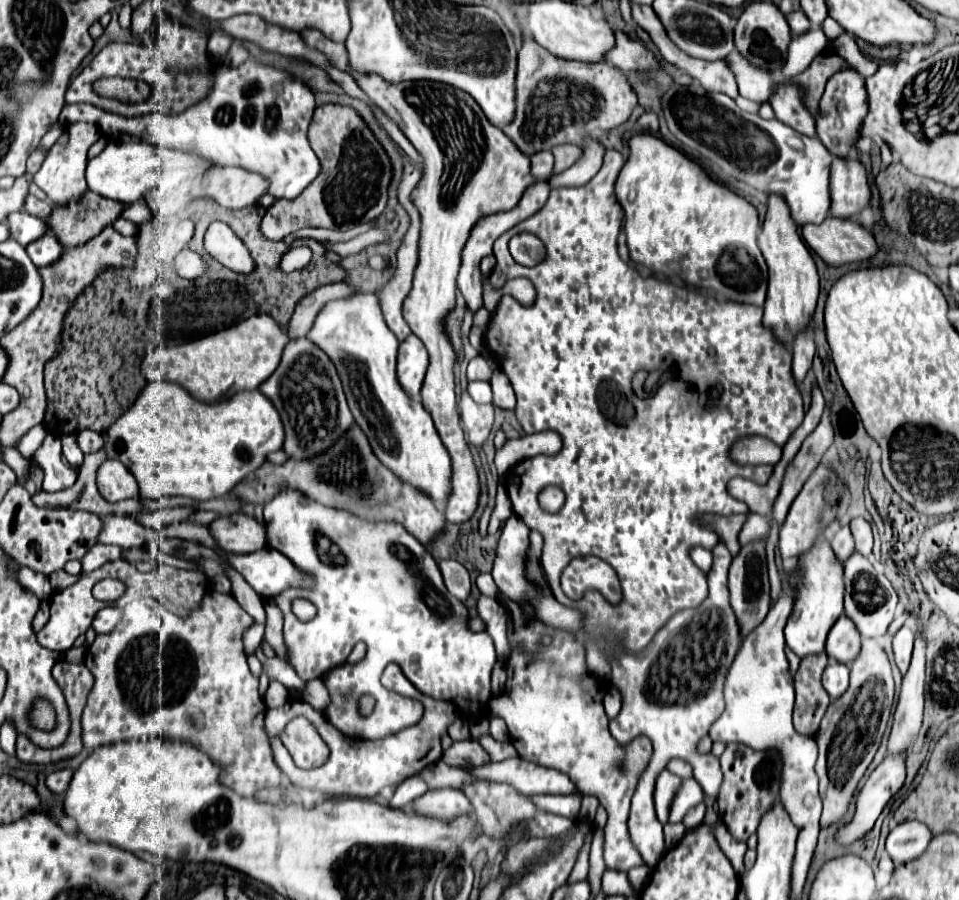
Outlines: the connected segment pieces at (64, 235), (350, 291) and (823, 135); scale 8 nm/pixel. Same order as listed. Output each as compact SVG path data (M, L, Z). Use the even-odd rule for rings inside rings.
M87 191L75 205L69 207L53 207L53 217L49 217L47 225L49 229L57 235L59 243L67 249L71 247L81 247L87 241L91 241L93 237L97 237L105 227L111 227L123 213L127 205L121 201L113 201L113 199L105 199L93 191Z
M333 283L333 285L323 285L321 289L315 289L313 293L305 295L299 303L297 309L289 321L287 333L291 339L295 337L303 337L309 333L309 329L313 327L317 313L335 299L343 299L343 297L353 297L357 293L357 289L353 285L347 283Z
M847 69L845 73L837 73L837 77L831 77L821 97L821 113L815 119L821 143L833 155L847 157L849 147L857 139L857 125L861 125L861 117L865 117L865 111L867 111L867 97L865 97L863 77L855 69Z

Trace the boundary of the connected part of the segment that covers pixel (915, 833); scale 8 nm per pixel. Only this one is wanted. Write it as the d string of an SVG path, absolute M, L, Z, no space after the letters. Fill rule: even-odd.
M903 821L895 829L891 829L887 837L887 853L891 855L893 863L899 867L919 859L925 853L931 839L933 833L925 823Z

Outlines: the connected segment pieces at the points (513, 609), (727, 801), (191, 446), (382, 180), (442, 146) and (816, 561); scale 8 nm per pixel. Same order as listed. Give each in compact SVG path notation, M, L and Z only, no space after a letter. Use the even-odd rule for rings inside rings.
M503 599L503 605L509 615L509 637L513 637L513 653L507 661L507 683L503 693L489 699L487 703L489 719L501 717L507 723L511 739L519 741L515 743L519 757L569 773L571 781L581 793L595 795L607 809L609 821L605 825L603 853L607 869L629 871L631 867L641 865L643 859L629 835L627 813L637 777L651 757L651 741L645 736L639 736L629 747L617 745L607 729L607 715L603 711L607 685L588 671L583 647L571 635L551 629L543 623L535 627L525 625L523 613L515 601ZM543 633L553 637L549 647L541 643Z
M727 743L721 755L721 769L723 769L723 785L717 797L719 815L727 825L729 833L735 841L745 843L749 835L753 835L761 823L761 817L773 809L779 801L781 791L781 769L783 761L777 751L755 751L743 743Z
M161 381L149 383L137 405L123 413L119 421L109 427L109 457L119 459L137 479L139 497L161 501L163 497L191 497L195 501L207 501L229 493L241 479L259 469L267 455L281 449L285 441L285 429L273 403L261 391L237 393L227 401L207 405L191 397L181 385Z
M327 103L315 109L307 139L321 161L321 175L295 201L275 201L261 221L263 237L281 241L303 227L323 227L347 231L383 213L389 197L393 167L387 151L363 117L349 105Z
M303 29L301 37L309 47L323 51L335 67L347 71L367 93L367 97L375 105L379 105L379 109L383 109L393 121L399 123L401 131L423 157L425 175L411 195L415 207L421 213L423 235L413 289L403 303L403 317L429 351L431 363L421 387L421 397L425 409L435 421L435 429L439 431L443 445L451 455L453 487L447 499L445 519L449 523L463 523L477 509L479 477L459 421L455 395L455 363L459 353L449 339L445 319L455 309L461 253L471 235L471 229L479 219L487 215L513 209L525 189L537 183L537 179L529 173L529 159L513 143L509 143L509 137L505 137L499 127L487 121L481 107L473 97L469 97L469 93L435 81L405 81L393 85L377 73L355 71L349 65L345 43L331 41L319 29Z
M823 539L817 545L813 545L813 549L805 553L801 561L803 561L803 587L797 595L795 609L785 625L785 639L787 639L787 647L803 659L809 655L823 653L827 633L837 621L837 617L843 613L845 589L843 589L843 567L835 559L829 541Z

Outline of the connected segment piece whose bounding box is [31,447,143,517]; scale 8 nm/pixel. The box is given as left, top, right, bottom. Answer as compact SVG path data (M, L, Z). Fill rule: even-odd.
M99 449L97 453L89 453L83 459L83 465L79 467L79 479L75 481L75 487L47 493L47 491L37 491L31 501L37 507L67 507L67 509L85 509L95 515L107 515L107 513L136 514L143 511L143 507L138 498L131 498L109 503L103 499L103 495L97 489L97 469L99 465L107 459L107 449Z

